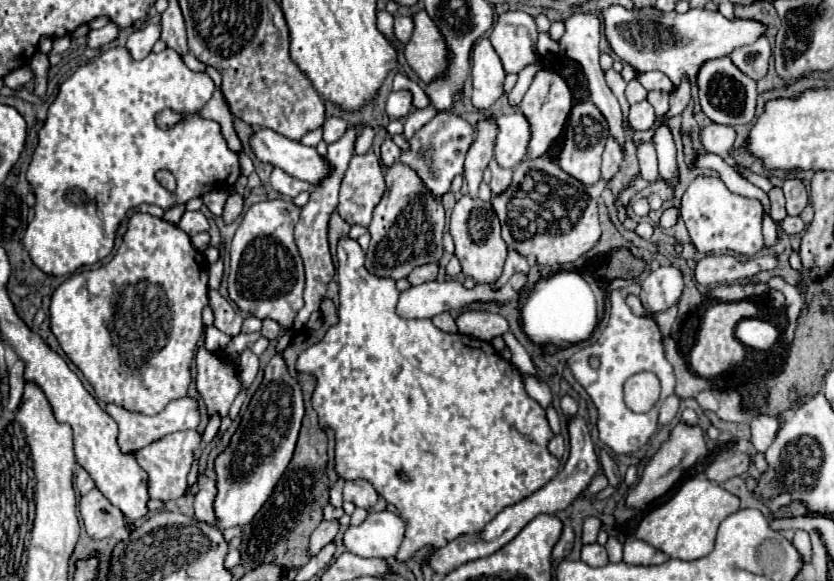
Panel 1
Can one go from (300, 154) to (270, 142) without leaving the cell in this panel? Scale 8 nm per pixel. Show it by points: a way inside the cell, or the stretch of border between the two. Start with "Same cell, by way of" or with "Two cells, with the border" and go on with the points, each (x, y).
Same cell, by way of (285, 146)

